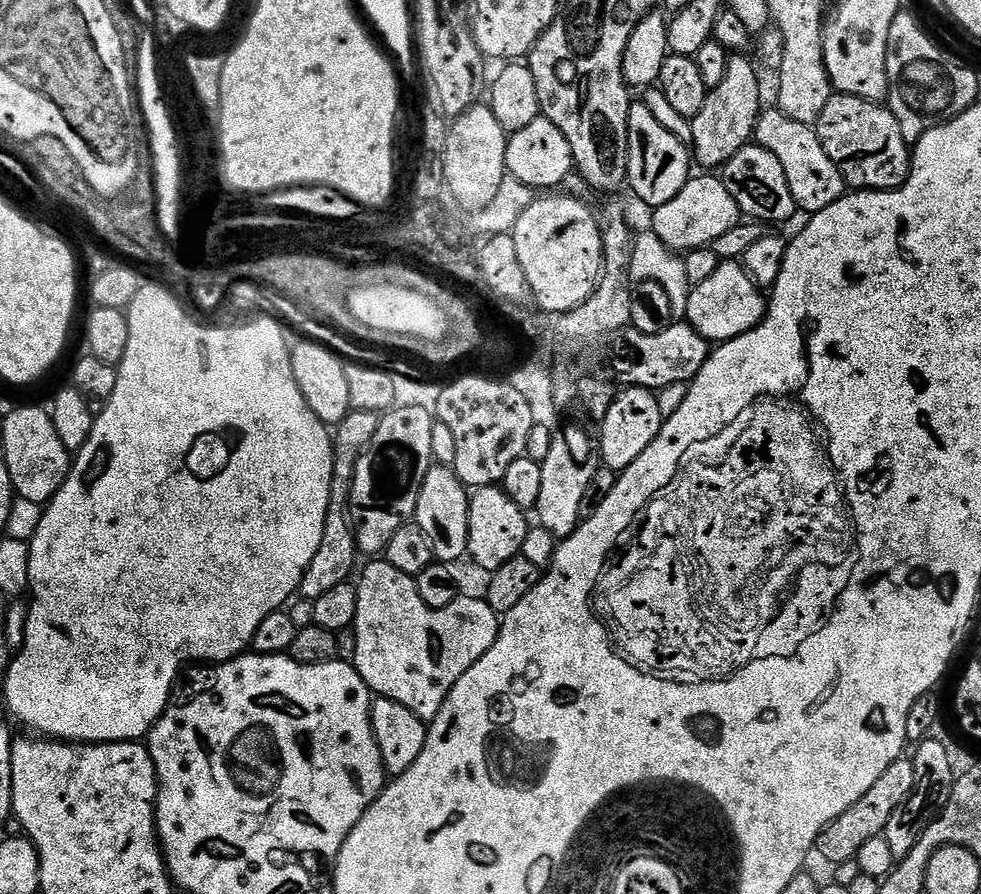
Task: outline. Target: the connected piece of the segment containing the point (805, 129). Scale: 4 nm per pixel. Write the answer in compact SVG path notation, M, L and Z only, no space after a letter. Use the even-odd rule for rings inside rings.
M764 110L756 124L754 140L770 150L778 162L782 162L782 170L786 170L786 182L790 182L790 194L794 194L794 202L801 213L821 212L845 196L846 185L842 174L838 166L830 162L830 154L822 150L822 142L816 136L813 125L794 122L794 118L779 110Z

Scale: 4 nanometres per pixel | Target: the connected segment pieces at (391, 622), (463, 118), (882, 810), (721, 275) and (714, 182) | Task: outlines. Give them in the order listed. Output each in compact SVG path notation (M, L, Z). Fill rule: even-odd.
M376 558L359 573L356 593L358 594L358 614L354 625L356 632L356 657L354 663L358 674L366 686L377 697L394 702L402 702L406 710L414 710L425 722L431 722L442 710L450 690L494 646L500 633L501 617L488 605L487 599L476 596L457 595L454 602L445 608L431 608L422 602L418 586L413 577L394 570L387 559Z
M477 102L451 121L442 149L444 182L454 192L460 208L469 208L469 213L475 214L490 206L490 201L498 195L498 186L502 186L506 178L508 137L509 133L498 126L498 118L494 118L487 103Z
M901 758L886 766L885 772L878 777L878 782L874 782L874 786L870 786L870 790L866 790L866 794L862 794L862 798L858 798L858 802L850 806L850 810L838 814L838 818L834 818L834 822L830 822L822 830L816 840L815 855L820 855L829 866L855 860L864 843L870 842L870 838L884 835L886 822L890 822L894 810L898 810L912 797L913 790L914 766L911 759Z
M725 260L706 278L706 282L695 285L689 294L686 306L686 322L702 338L709 342L733 340L747 332L753 332L766 315L766 296L761 285L755 284L743 263Z
M700 174L697 178L689 179L686 186L682 186L682 190L678 190L678 194L674 194L674 198L670 198L670 202L666 202L661 208L655 209L651 213L652 224L650 230L658 236L661 242L677 254L687 254L695 250L695 248L707 248L712 245L714 238L722 238L722 234L726 234L726 230L734 230L736 224L741 223L742 213L738 202L734 202L734 198L730 195L730 190L726 190L723 179L716 174Z

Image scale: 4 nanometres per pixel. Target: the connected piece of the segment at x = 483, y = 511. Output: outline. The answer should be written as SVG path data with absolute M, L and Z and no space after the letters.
M503 487L478 488L471 493L468 501L468 556L480 568L485 568L485 573L491 574L498 570L498 566L506 566L510 558L520 555L522 542L526 542L526 534L530 527L525 509L519 508L504 492Z

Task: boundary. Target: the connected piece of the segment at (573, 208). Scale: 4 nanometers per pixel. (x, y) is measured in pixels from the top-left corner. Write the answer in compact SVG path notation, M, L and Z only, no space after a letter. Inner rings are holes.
M544 194L524 211L511 230L531 299L536 299L537 306L544 312L559 314L574 310L600 281L600 270L604 267L600 237L602 224L588 206L575 196Z

